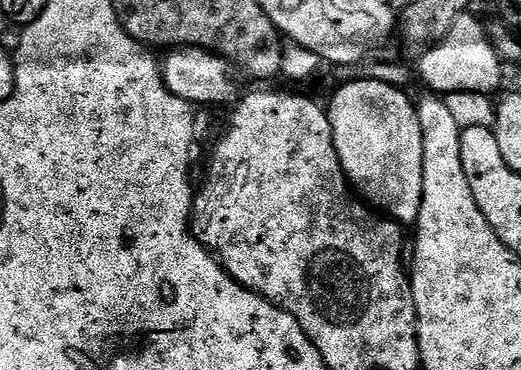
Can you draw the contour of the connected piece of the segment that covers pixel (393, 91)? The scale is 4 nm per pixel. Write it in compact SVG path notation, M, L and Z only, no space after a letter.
M376 80L353 81L350 85L343 86L334 95L333 102L327 105L327 112L333 128L335 151L339 155L341 166L349 179L350 186L355 187L356 192L370 206L376 207L382 214L408 227L416 222L425 194L423 187L425 147L418 106L402 89L396 85Z

